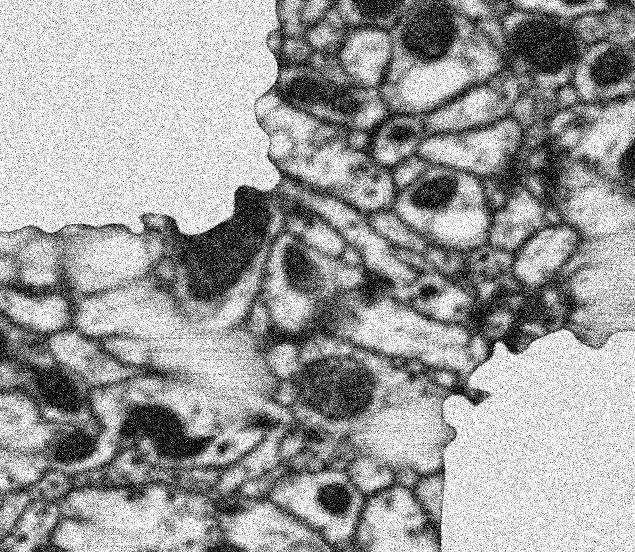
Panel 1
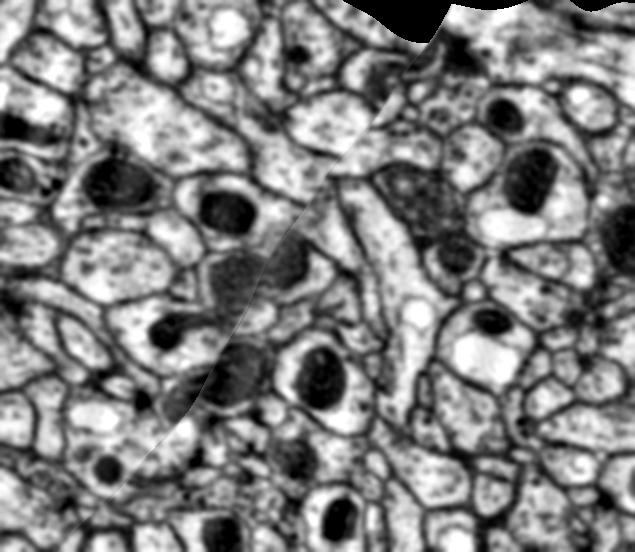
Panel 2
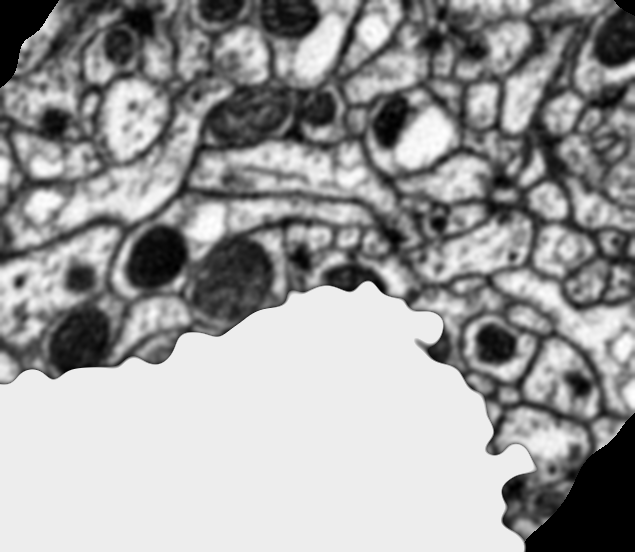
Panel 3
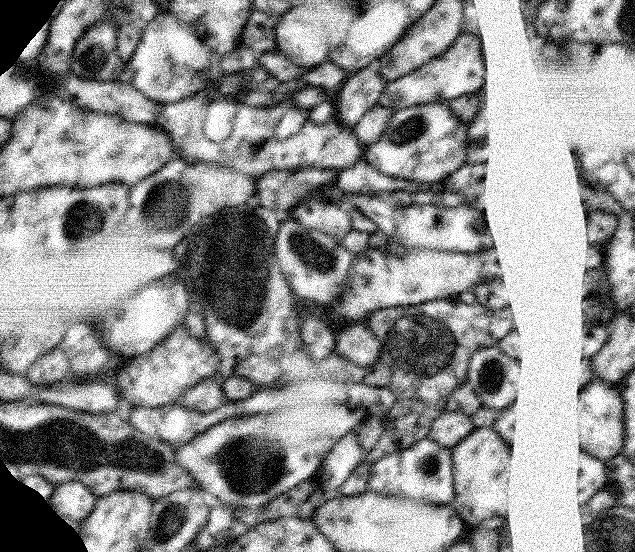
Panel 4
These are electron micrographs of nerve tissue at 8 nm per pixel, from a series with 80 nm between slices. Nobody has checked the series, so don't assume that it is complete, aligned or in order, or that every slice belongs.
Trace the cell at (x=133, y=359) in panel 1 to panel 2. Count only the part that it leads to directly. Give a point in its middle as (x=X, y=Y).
(x=77, y=339)

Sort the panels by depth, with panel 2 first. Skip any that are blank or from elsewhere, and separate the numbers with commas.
2, 3, 1, 4

